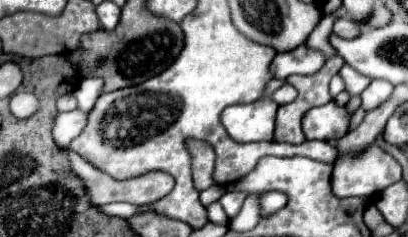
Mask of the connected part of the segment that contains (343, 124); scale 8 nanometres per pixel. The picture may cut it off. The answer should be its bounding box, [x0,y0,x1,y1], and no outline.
[303,101,349,139]

